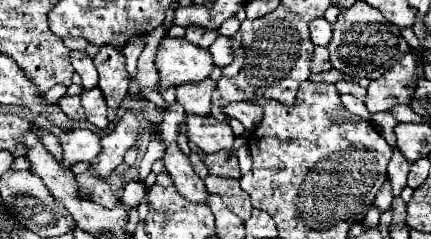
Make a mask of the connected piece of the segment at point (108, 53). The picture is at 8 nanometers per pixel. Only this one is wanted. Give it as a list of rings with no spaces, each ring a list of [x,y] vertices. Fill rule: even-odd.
[[[101,46],[93,62],[99,72],[99,88],[109,106],[107,118],[113,122],[117,116],[115,112],[121,106],[121,100],[127,96],[129,88],[129,72],[125,70],[125,56],[121,50],[113,46]]]

